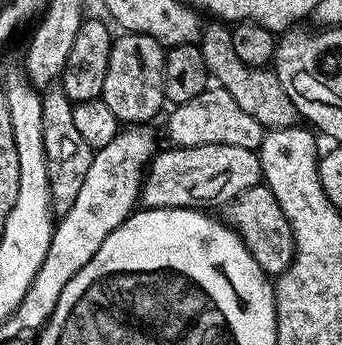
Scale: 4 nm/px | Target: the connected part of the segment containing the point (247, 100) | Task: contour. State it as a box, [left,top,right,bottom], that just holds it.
[199,22,299,129]

